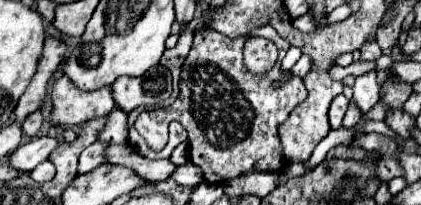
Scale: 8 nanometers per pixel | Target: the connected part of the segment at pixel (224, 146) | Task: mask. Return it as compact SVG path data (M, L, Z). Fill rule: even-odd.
M269 24L255 29L249 36L265 37L279 47L278 62L272 70L266 74L252 74L244 66L244 42L246 38L242 36L240 42L234 42L226 38L224 34L210 32L210 30L198 30L194 36L194 46L182 66L182 76L180 76L180 94L176 102L166 109L146 110L138 116L134 128L138 134L146 140L146 144L152 150L162 150L164 148L164 130L168 130L168 124L172 120L178 120L186 130L188 130L188 144L190 144L190 160L204 170L204 178L210 184L218 184L224 180L232 180L236 176L264 170L264 172L280 172L286 166L286 158L282 152L282 142L278 136L278 126L282 120L288 118L288 114L306 98L306 88L300 76L290 76L288 72L280 72L280 60L286 56L290 44L286 42ZM284 76L286 82L282 88L272 88L272 82L276 78Z

